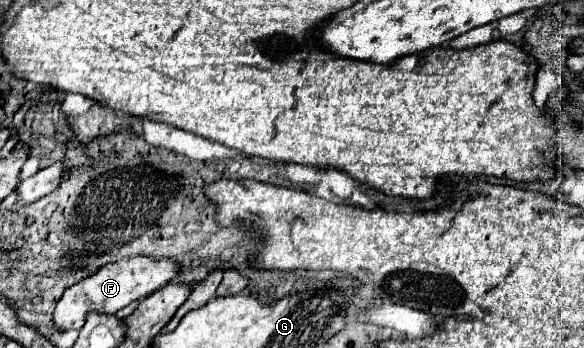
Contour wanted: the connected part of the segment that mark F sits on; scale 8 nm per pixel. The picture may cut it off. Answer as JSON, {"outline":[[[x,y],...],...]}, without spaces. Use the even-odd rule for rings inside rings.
{"outline":[[[138,255],[138,257],[128,257],[128,259],[108,263],[108,265],[100,267],[94,275],[74,283],[72,287],[68,287],[64,291],[64,295],[60,297],[56,311],[54,311],[54,323],[60,331],[82,329],[88,311],[116,313],[118,309],[126,307],[134,299],[146,297],[152,291],[164,287],[164,283],[170,283],[178,273],[180,273],[180,263],[176,263],[174,259],[168,259],[168,257],[154,259],[150,255]]]}

